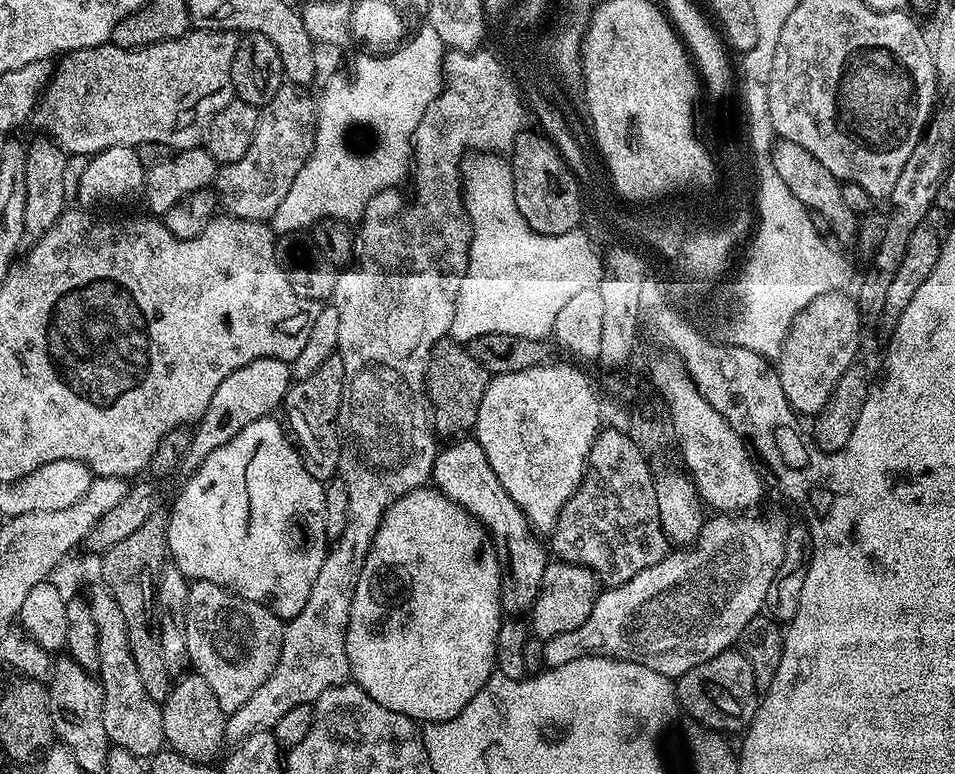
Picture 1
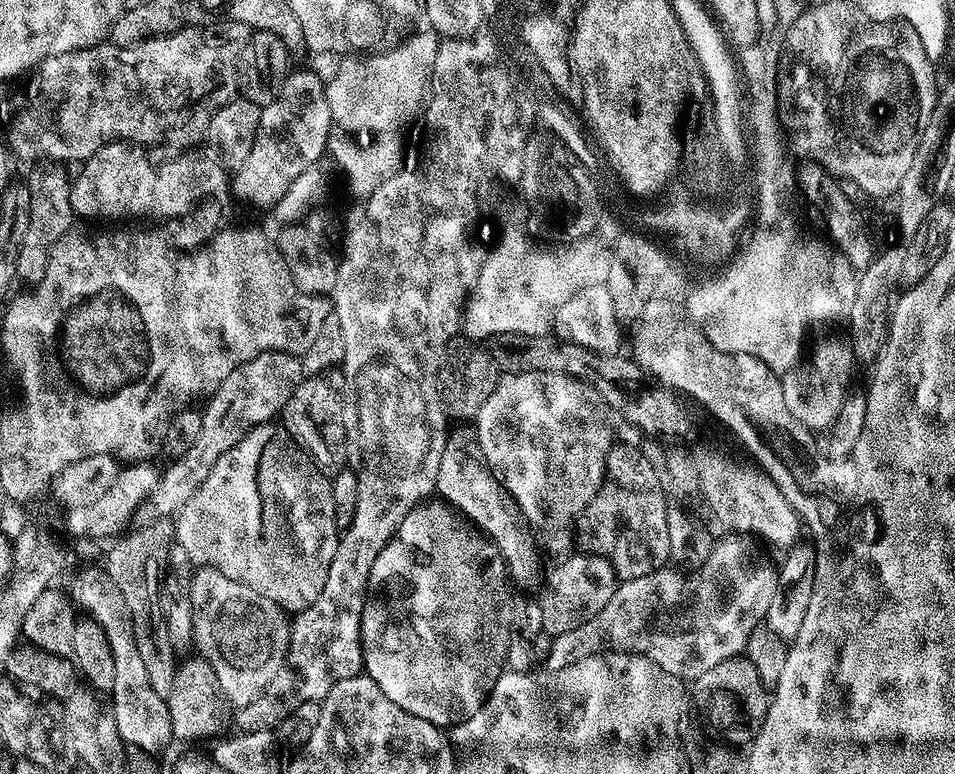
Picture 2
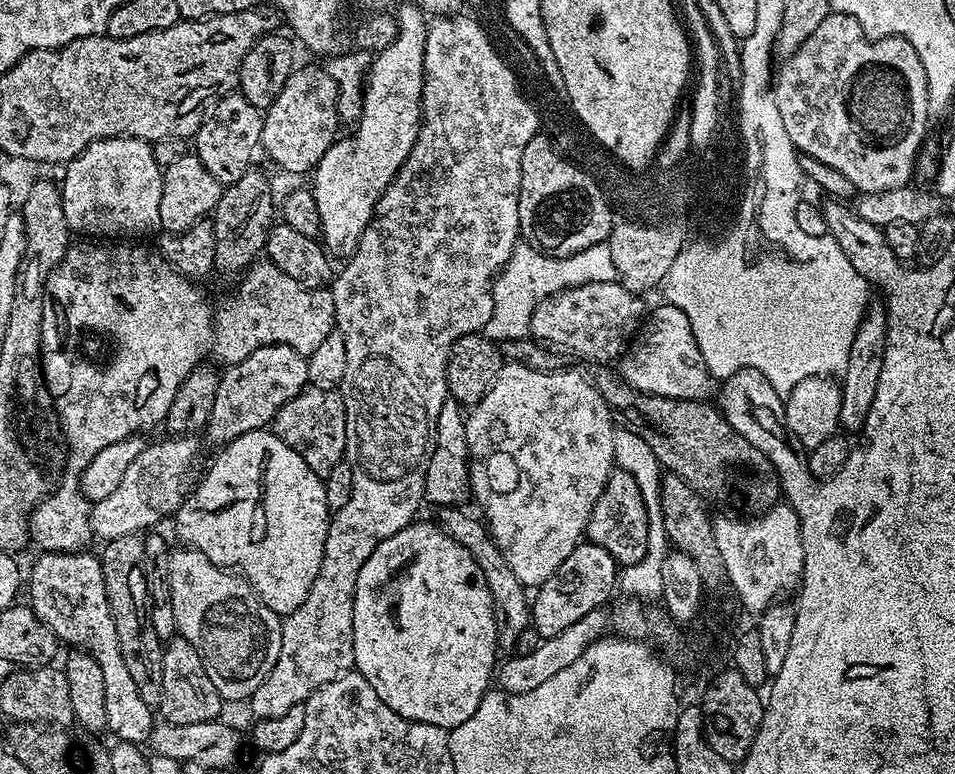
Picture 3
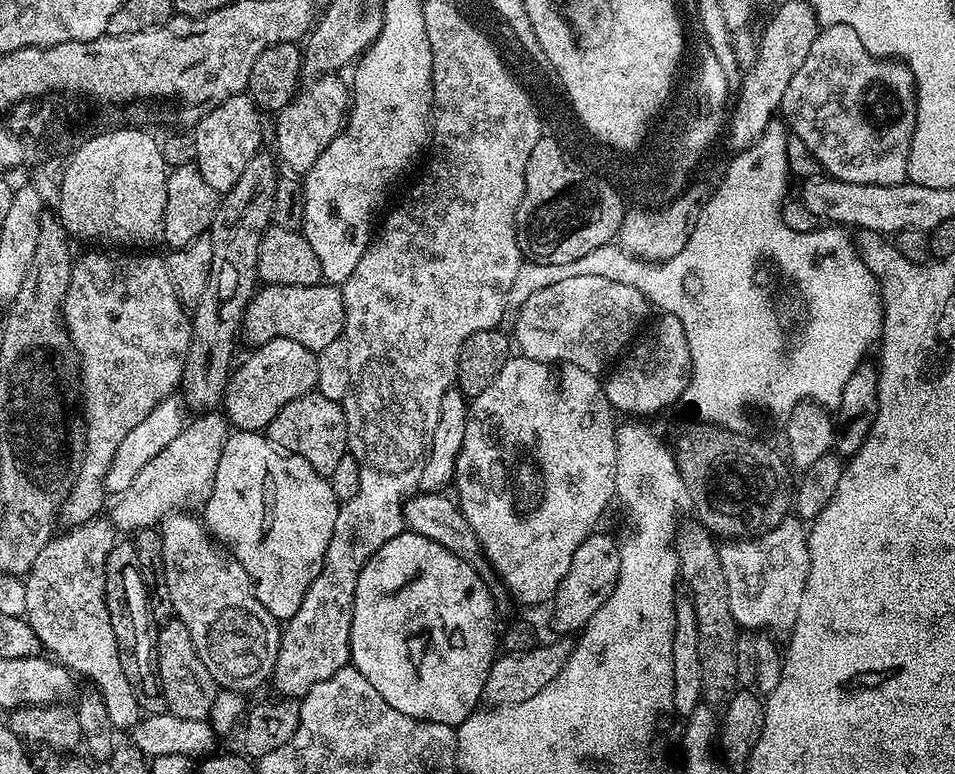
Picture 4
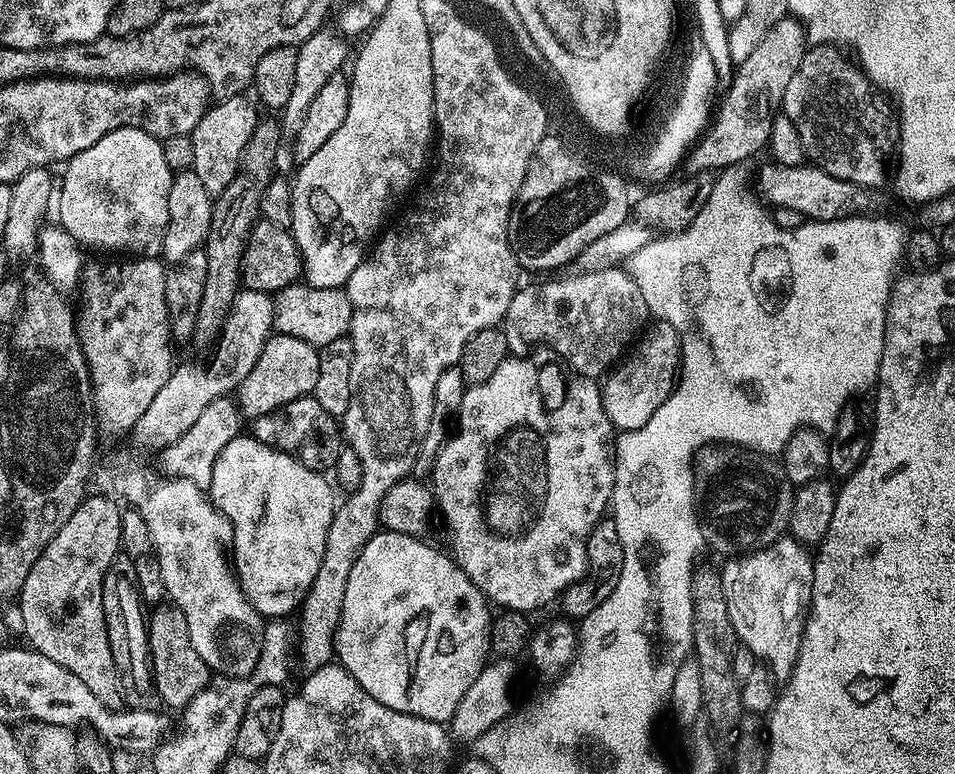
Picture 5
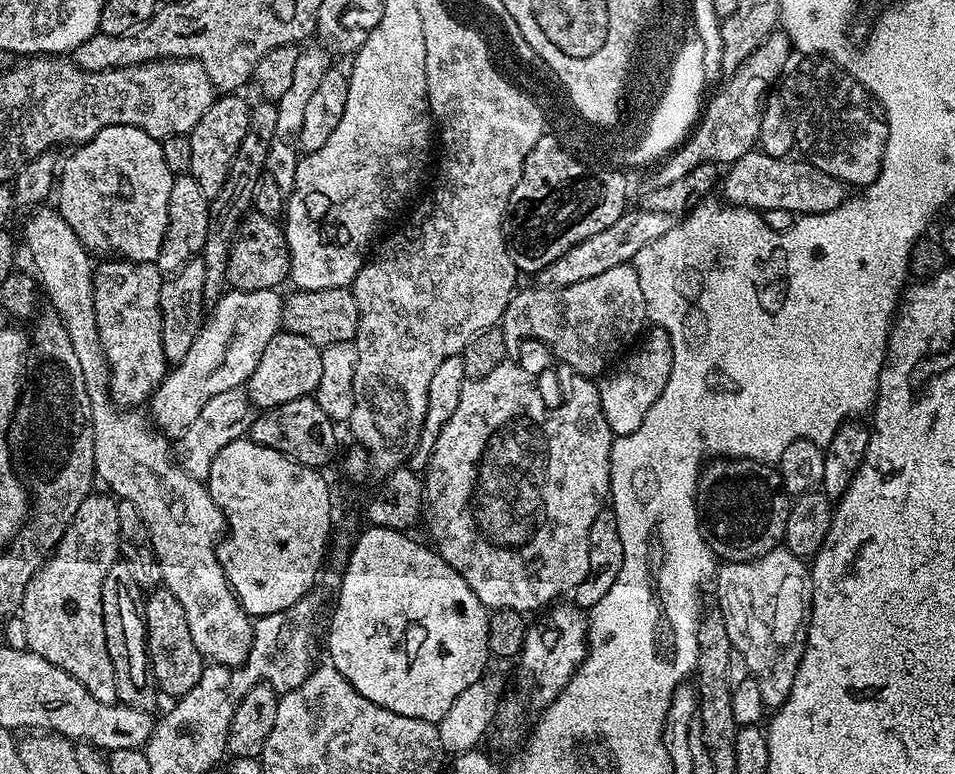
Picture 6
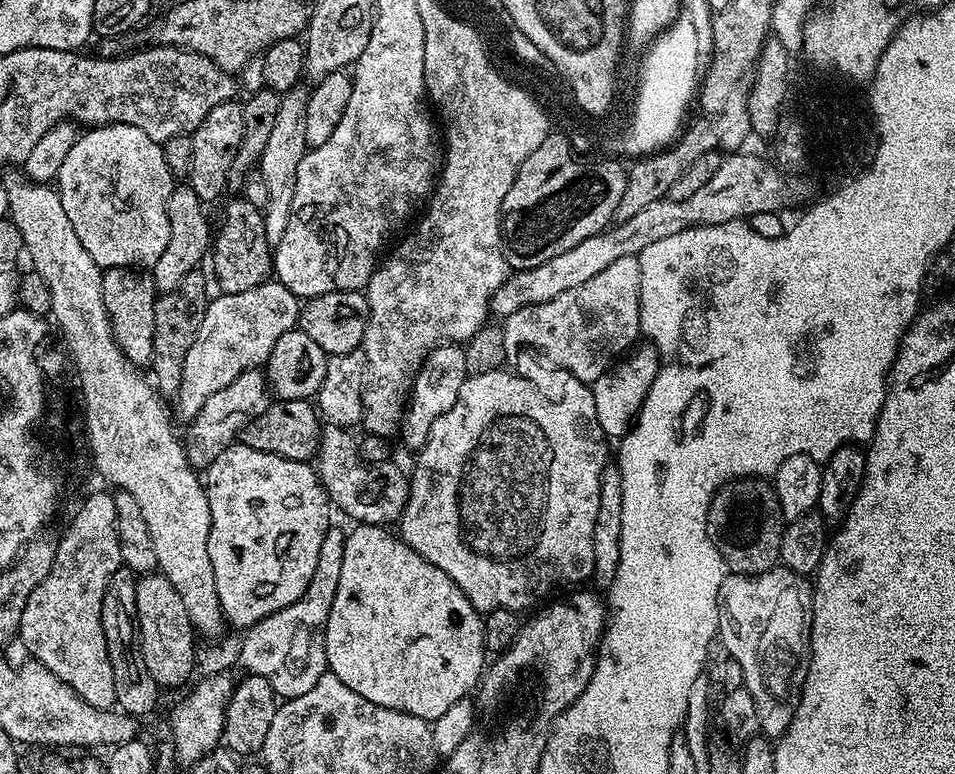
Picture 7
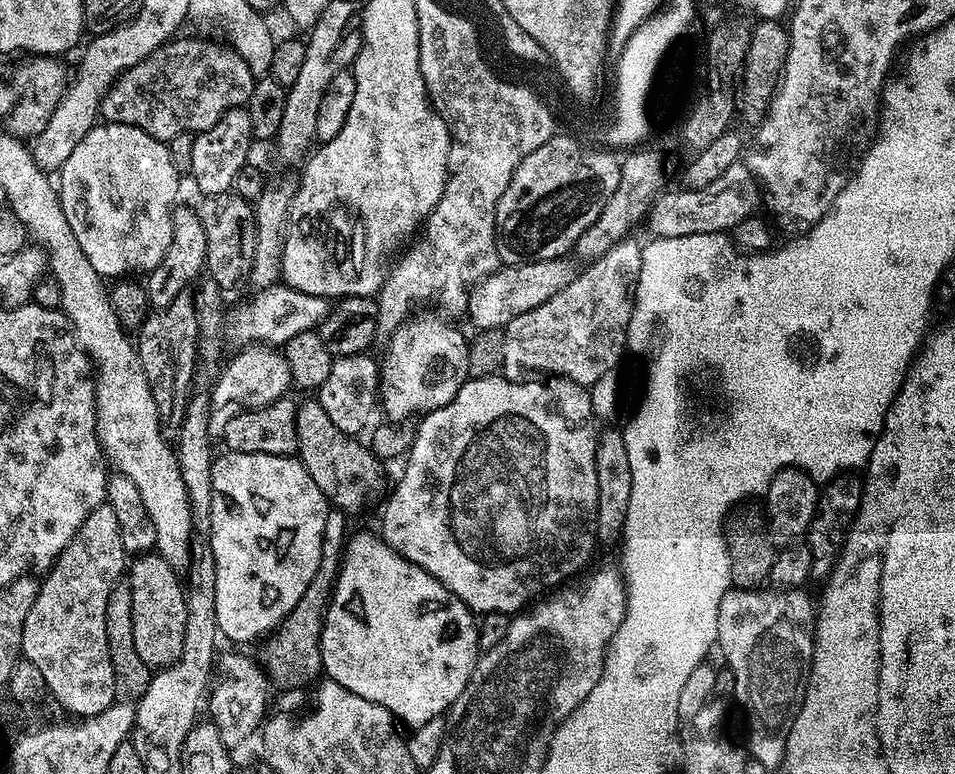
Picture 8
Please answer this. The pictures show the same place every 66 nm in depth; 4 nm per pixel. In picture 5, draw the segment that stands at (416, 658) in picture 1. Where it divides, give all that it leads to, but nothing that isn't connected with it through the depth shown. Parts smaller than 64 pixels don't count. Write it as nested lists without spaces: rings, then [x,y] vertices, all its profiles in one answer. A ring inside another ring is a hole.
[[[377,530],[370,538],[370,542],[366,542],[366,546],[362,546],[362,550],[350,570],[350,578],[346,580],[346,598],[336,631],[334,656],[338,663],[358,682],[358,686],[362,686],[362,690],[366,690],[366,694],[378,698],[378,702],[382,702],[382,706],[390,706],[390,710],[398,710],[418,718],[448,722],[451,721],[458,709],[458,704],[462,702],[466,690],[470,689],[470,686],[474,686],[474,678],[478,678],[480,671],[489,663],[488,626],[490,611],[488,612],[488,608],[490,609],[490,604],[484,593],[478,590],[478,586],[474,586],[474,582],[460,569],[460,565],[449,553],[447,556],[446,553],[439,552],[434,545],[427,544],[426,541],[427,539],[418,536]]]

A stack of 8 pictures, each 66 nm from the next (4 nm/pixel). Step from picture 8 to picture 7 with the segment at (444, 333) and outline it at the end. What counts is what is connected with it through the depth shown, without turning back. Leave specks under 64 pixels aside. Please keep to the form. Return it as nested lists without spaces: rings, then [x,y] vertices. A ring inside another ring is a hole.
[[[459,343],[441,344],[439,348],[429,352],[411,381],[410,399],[404,413],[402,437],[404,436],[404,444],[409,448],[409,453],[418,453],[426,446],[434,422],[438,422],[438,418],[442,418],[442,414],[446,414],[450,406],[458,402],[458,390],[462,390],[462,382],[467,380],[469,375],[466,354]]]

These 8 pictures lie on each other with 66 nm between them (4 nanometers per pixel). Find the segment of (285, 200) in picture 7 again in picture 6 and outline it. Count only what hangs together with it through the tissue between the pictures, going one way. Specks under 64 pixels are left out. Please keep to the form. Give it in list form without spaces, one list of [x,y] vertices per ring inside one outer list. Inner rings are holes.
[[[321,45],[302,50],[297,61],[297,68],[293,73],[293,85],[282,94],[282,98],[276,102],[278,110],[278,121],[274,130],[274,139],[271,142],[271,150],[267,155],[267,175],[274,178],[280,189],[285,192],[291,191],[294,178],[297,174],[297,162],[300,157],[300,134],[302,130],[303,115],[306,114],[307,103],[311,95],[318,90],[326,70],[332,66],[331,53],[323,50]]]

